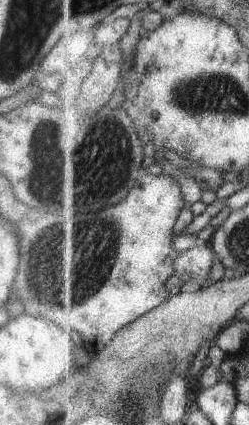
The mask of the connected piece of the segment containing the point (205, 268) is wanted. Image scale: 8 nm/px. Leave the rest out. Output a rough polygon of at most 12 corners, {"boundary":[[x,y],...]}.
{"boundary":[[197,241],[175,261],[183,282],[204,285],[216,255],[209,242]]}

